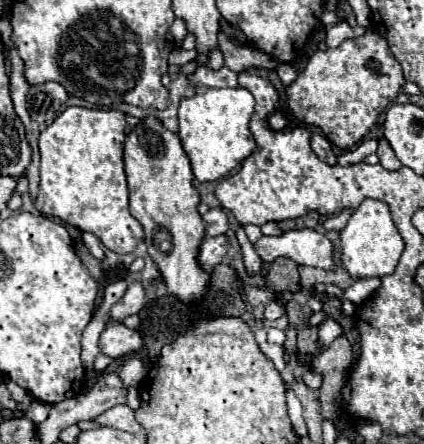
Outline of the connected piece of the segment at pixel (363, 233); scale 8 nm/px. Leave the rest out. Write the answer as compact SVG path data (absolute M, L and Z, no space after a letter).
M365 199L357 207L357 211L353 211L351 219L341 231L341 251L343 251L343 265L355 279L391 275L403 253L403 239L391 219L389 205L383 201Z

